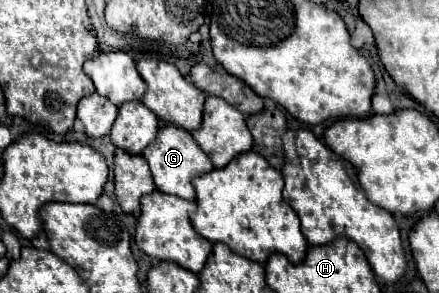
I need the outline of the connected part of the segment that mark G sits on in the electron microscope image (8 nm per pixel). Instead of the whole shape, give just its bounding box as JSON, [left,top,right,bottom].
[142,124,214,200]

